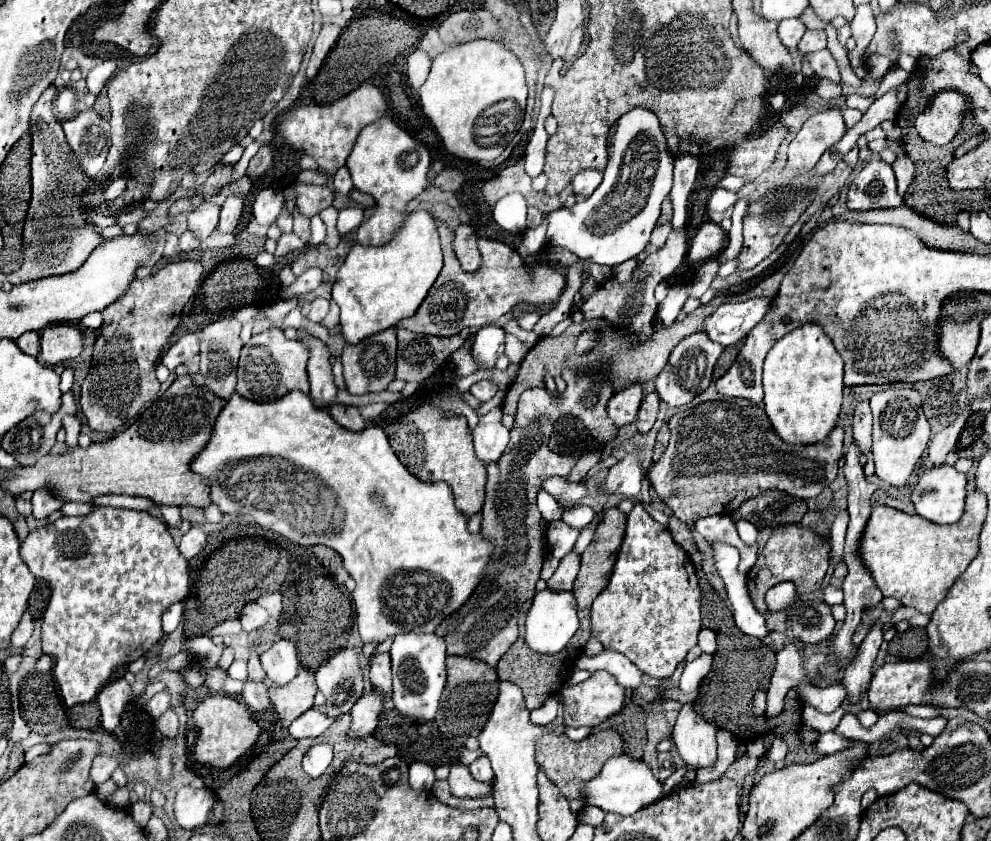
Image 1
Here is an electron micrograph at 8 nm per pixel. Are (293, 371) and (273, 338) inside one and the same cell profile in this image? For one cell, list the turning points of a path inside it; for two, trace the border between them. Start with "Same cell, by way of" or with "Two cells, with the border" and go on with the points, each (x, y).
Same cell, by way of (278, 357)

